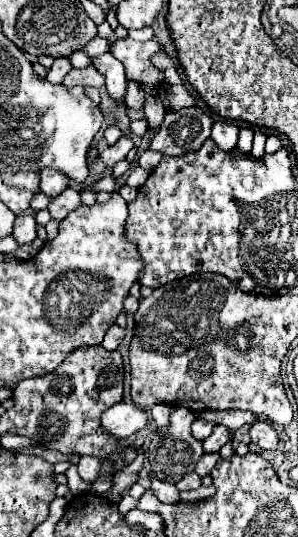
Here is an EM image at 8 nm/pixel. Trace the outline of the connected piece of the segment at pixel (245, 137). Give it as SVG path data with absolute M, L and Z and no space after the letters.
M241 126L237 148L239 148L241 152L249 154L249 152L251 152L251 144L253 144L253 128L249 128L249 126Z

